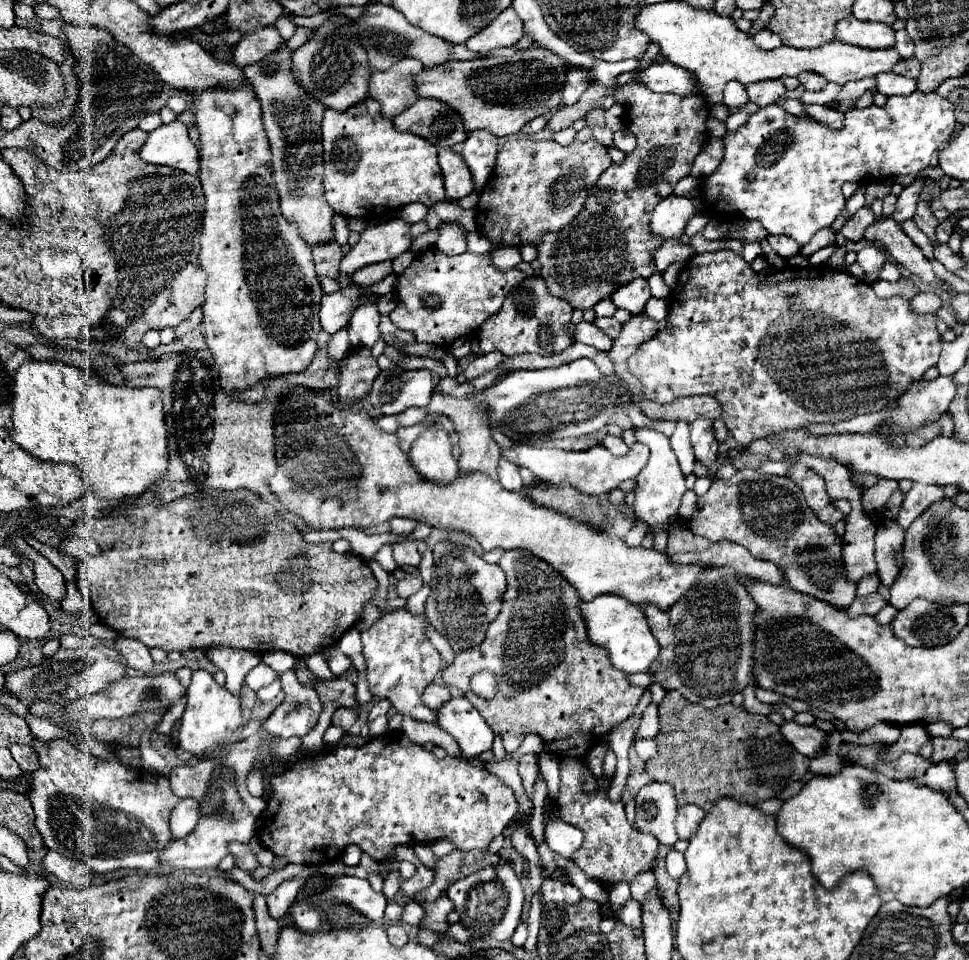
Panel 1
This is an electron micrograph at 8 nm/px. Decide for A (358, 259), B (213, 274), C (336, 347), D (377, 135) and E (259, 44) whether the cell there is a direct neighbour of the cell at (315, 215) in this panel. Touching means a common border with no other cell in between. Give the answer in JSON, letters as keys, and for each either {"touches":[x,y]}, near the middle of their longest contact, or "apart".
{"A":"apart","B":{"touches":[273,171]},"C":"apart","D":{"touches":[323,165]},"E":{"touches":[263,59]}}

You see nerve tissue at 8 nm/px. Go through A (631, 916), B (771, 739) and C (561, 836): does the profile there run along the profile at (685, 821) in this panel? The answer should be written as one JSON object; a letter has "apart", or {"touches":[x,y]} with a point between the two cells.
{"A":"apart","B":{"touches":[694,805]},"C":"apart"}

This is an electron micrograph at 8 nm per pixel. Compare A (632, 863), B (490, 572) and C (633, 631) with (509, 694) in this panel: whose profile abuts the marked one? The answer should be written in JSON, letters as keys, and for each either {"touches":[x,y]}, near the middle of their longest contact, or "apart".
{"A":{"touches":[572,757]},"B":{"touches":[498,612]},"C":{"touches":[595,645]}}

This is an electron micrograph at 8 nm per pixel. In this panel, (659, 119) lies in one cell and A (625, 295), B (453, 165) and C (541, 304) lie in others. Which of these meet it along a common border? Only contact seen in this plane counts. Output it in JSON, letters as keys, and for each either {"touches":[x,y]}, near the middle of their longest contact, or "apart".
{"A":{"touches":[626,283]},"B":"apart","C":{"touches":[555,295]}}

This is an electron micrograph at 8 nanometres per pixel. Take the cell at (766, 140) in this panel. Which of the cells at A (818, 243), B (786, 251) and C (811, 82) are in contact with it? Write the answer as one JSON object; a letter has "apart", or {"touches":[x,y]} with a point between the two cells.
{"A":{"touches":[814,234]},"B":{"touches":[787,236]},"C":"apart"}

